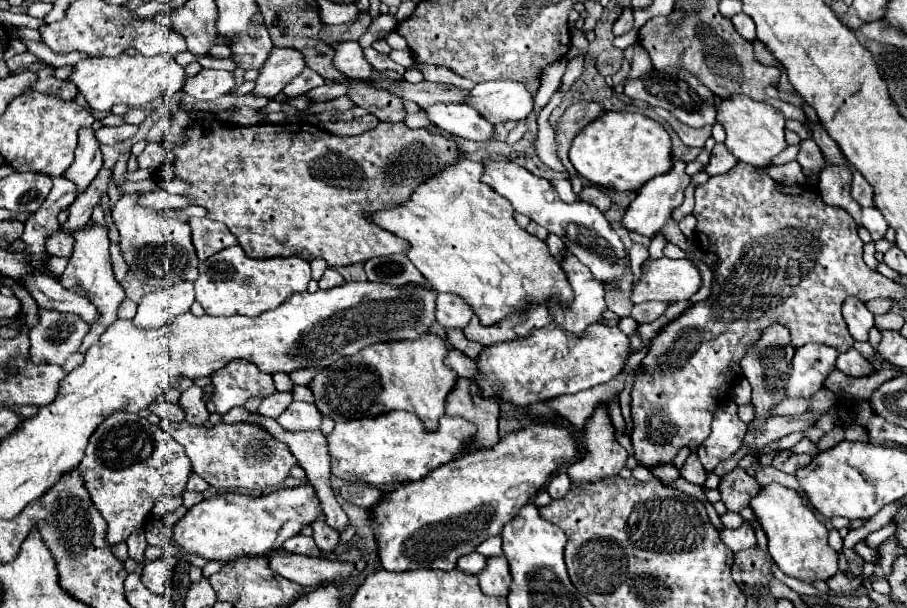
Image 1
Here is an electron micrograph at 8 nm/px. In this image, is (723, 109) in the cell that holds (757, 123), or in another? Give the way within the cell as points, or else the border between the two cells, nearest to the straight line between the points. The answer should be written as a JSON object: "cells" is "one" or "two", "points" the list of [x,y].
{"cells":"one","points":[[740,116]]}

